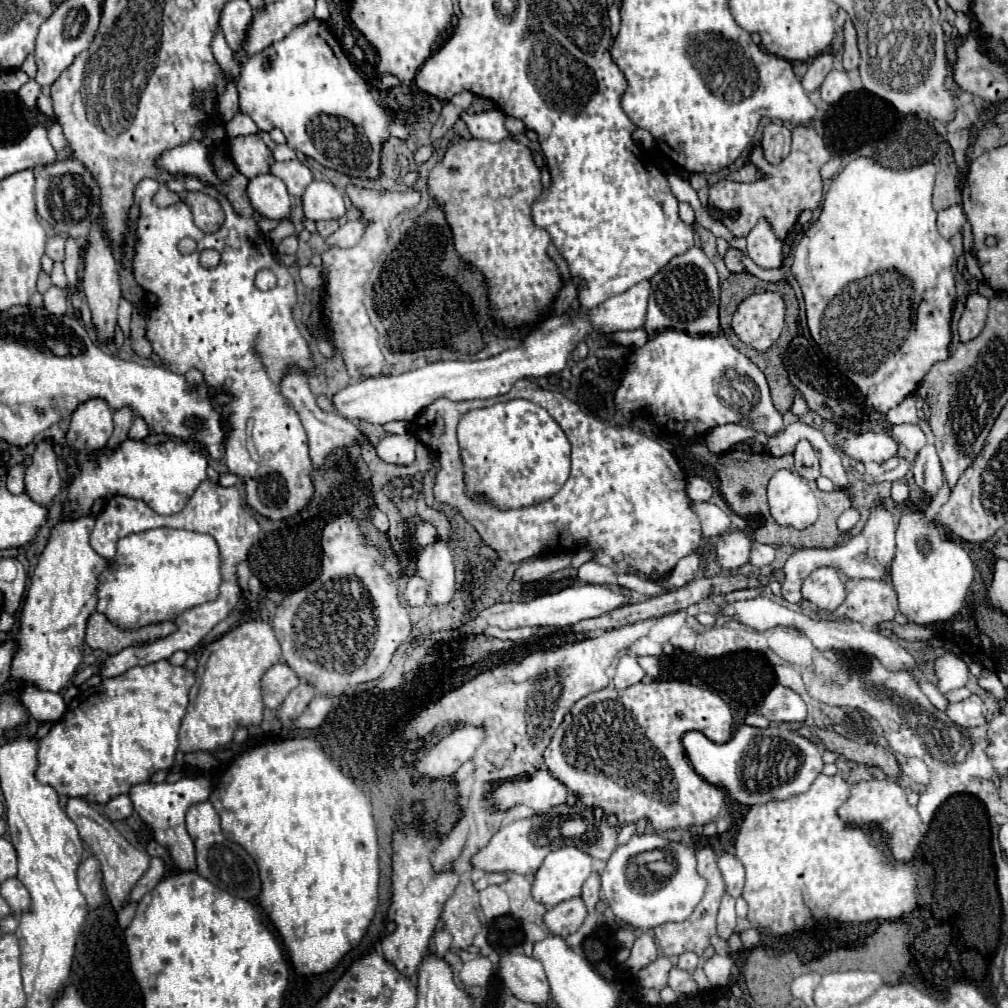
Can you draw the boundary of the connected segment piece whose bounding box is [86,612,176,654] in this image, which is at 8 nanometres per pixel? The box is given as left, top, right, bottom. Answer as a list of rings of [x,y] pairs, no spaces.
[[[94,612],[88,620],[88,630],[86,630],[86,644],[94,650],[102,650],[106,654],[118,654],[120,650],[128,646],[140,646],[154,642],[158,638],[166,638],[176,630],[176,624],[170,620],[158,622],[158,624],[148,624],[138,630],[120,630],[114,626],[104,614]]]

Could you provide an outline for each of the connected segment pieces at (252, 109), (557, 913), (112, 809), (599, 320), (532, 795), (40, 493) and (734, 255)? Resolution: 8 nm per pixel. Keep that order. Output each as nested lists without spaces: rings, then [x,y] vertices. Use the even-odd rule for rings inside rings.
[[[312,16],[306,22],[298,24],[284,40],[274,42],[260,54],[252,56],[242,66],[240,78],[236,80],[236,88],[240,96],[240,112],[248,114],[256,122],[260,132],[272,132],[274,128],[282,130],[292,150],[302,152],[308,158],[320,162],[322,166],[342,172],[346,176],[354,176],[360,180],[380,178],[382,146],[390,138],[388,126],[394,124],[396,118],[374,100],[370,80],[350,64],[342,46],[326,28],[326,22]],[[266,58],[270,60],[270,64],[264,62]]]
[[[572,898],[572,900],[560,902],[558,906],[550,908],[544,916],[544,922],[546,922],[546,926],[552,934],[566,938],[582,926],[586,916],[588,916],[588,910],[586,910],[584,900],[582,898]]]
[[[120,794],[120,796],[116,796],[116,798],[112,798],[110,802],[104,804],[104,814],[112,822],[126,820],[132,812],[134,812],[134,808],[132,808],[132,800],[128,798],[128,794]]]
[[[638,282],[626,292],[608,298],[600,306],[590,310],[594,326],[602,332],[632,330],[644,324],[646,304],[650,294],[650,282]]]
[[[538,770],[530,780],[502,782],[492,792],[492,804],[498,804],[502,810],[508,810],[516,804],[526,804],[536,810],[536,814],[548,812],[552,806],[564,804],[568,788],[550,774],[550,770]]]
[[[44,440],[36,444],[36,452],[32,456],[32,464],[26,468],[24,476],[26,494],[30,500],[40,504],[42,508],[48,508],[56,494],[60,492],[62,476],[58,472],[56,454],[52,450],[52,442]]]
[[[730,246],[728,252],[724,254],[724,262],[726,262],[730,272],[746,272],[744,264],[742,264],[742,252],[738,248],[734,248],[734,246]]]

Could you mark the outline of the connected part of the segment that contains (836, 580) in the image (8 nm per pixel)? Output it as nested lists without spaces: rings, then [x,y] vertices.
[[[822,566],[822,568],[816,568],[804,580],[802,594],[808,602],[816,604],[818,608],[834,612],[846,598],[846,586],[836,568]]]

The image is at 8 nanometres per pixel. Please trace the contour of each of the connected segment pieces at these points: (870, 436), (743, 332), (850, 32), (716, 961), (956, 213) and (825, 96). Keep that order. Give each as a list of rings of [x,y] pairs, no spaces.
[[[842,426],[836,432],[836,442],[842,446],[844,454],[850,458],[856,458],[860,462],[886,462],[894,456],[898,456],[898,442],[886,434],[886,432],[864,432],[854,434]]]
[[[762,292],[746,298],[734,312],[732,330],[758,352],[766,352],[784,328],[784,298],[778,292]]]
[[[846,20],[844,24],[844,70],[858,70],[860,66],[860,50],[858,50],[858,38],[856,38],[856,30],[854,24],[850,20]]]
[[[714,954],[710,962],[704,964],[704,972],[712,986],[726,986],[730,980],[730,968],[732,968],[732,958],[718,954]]]
[[[960,204],[938,212],[938,232],[946,240],[950,240],[954,234],[958,234],[964,222],[966,222],[966,216],[964,216],[964,210]]]
[[[832,70],[826,80],[822,82],[820,86],[820,94],[822,94],[822,100],[828,102],[828,104],[834,104],[838,102],[844,94],[848,94],[852,90],[852,82],[850,78],[846,76],[846,72],[842,70]]]

